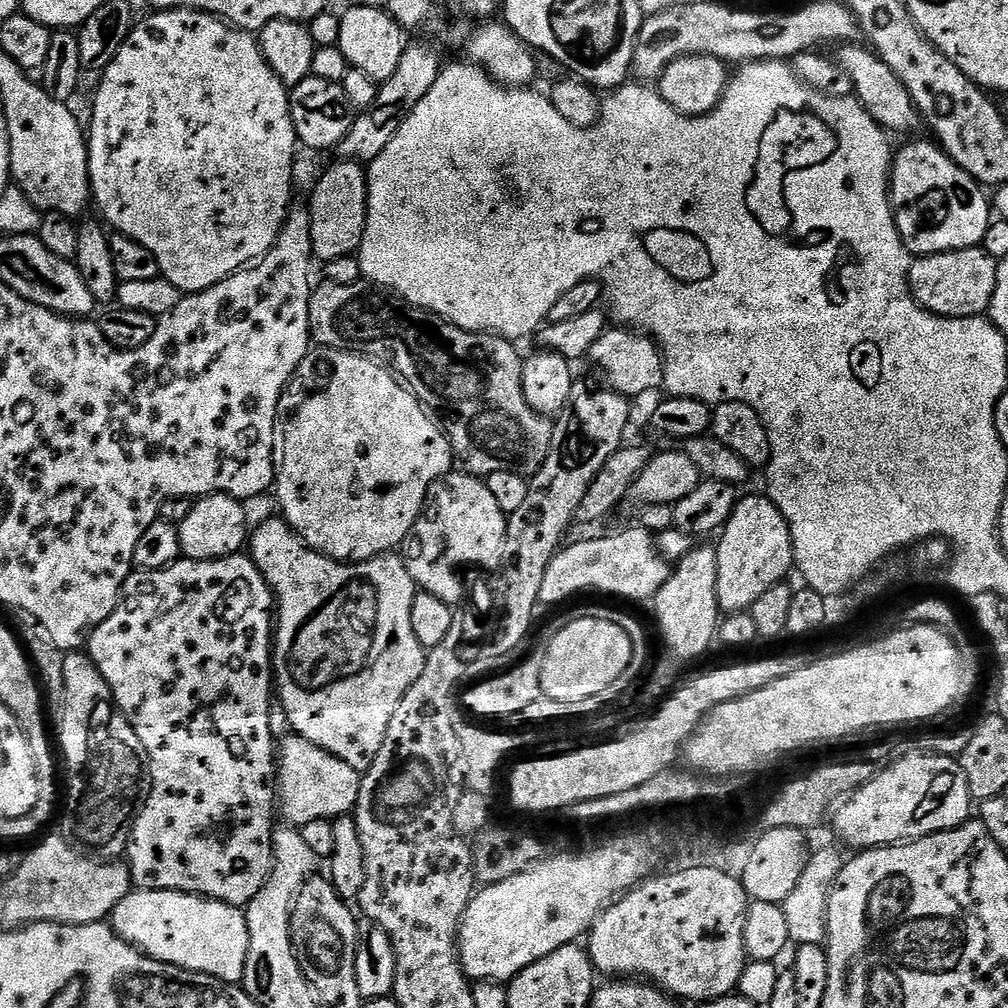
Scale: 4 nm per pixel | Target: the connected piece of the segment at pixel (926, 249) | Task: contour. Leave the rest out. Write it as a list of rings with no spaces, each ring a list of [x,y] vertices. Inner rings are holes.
[[[920,140],[917,144],[908,144],[904,149],[895,153],[892,162],[892,174],[890,177],[890,199],[892,201],[892,213],[896,219],[896,229],[900,232],[902,242],[908,247],[908,251],[912,253],[913,257],[919,258],[921,256],[933,256],[934,254],[942,254],[943,252],[953,252],[954,250],[966,250],[967,248],[981,247],[988,233],[988,228],[991,227],[994,221],[994,212],[990,207],[990,196],[988,196],[983,187],[976,183],[976,179],[965,170],[959,168],[954,160],[948,157],[948,153],[940,147],[939,143],[931,142],[927,144],[926,141]]]

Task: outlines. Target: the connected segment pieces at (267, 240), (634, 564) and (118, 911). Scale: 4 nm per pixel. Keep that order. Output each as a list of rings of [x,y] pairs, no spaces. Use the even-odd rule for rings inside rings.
[[[173,8],[171,10],[156,10],[151,13],[144,21],[137,23],[132,29],[132,33],[128,36],[128,41],[122,46],[122,50],[118,50],[118,54],[110,62],[110,66],[104,69],[99,77],[100,85],[96,88],[96,101],[92,104],[92,132],[87,137],[88,142],[88,173],[92,179],[92,198],[95,207],[100,207],[100,212],[105,216],[103,219],[109,225],[113,224],[113,229],[118,230],[119,235],[134,238],[134,242],[142,242],[142,246],[146,246],[146,250],[150,250],[150,254],[154,254],[154,258],[158,258],[158,266],[160,267],[160,275],[164,279],[174,282],[174,286],[180,288],[181,293],[191,294],[201,292],[210,286],[214,286],[218,282],[222,282],[227,276],[233,276],[239,272],[241,268],[251,265],[253,262],[259,261],[267,254],[276,244],[276,240],[280,237],[280,231],[284,228],[284,221],[288,219],[290,209],[293,207],[292,201],[292,159],[296,156],[296,148],[298,149],[298,141],[296,139],[296,131],[292,125],[290,118],[290,106],[288,98],[289,89],[285,88],[284,83],[274,74],[274,70],[270,70],[270,66],[266,62],[266,58],[260,49],[259,39],[253,33],[243,31],[227,22],[221,17],[211,16],[209,12],[194,12],[190,8]]]
[[[639,526],[628,528],[625,532],[616,532],[613,536],[600,536],[597,540],[580,540],[577,544],[569,543],[561,547],[556,557],[546,566],[546,574],[542,578],[542,594],[540,604],[560,604],[579,592],[588,592],[593,588],[596,592],[609,592],[612,596],[625,596],[628,600],[651,601],[662,590],[670,575],[669,561],[656,547],[653,533]]]
[[[133,890],[128,893],[122,902],[113,910],[110,917],[112,928],[123,938],[127,944],[133,944],[141,952],[146,953],[150,958],[161,960],[167,964],[173,964],[179,968],[185,968],[191,972],[201,972],[207,976],[213,976],[219,980],[225,980],[228,984],[239,985],[244,978],[244,967],[246,966],[246,954],[248,953],[248,917],[241,909],[232,904],[224,904],[220,900],[209,900],[207,896],[193,896],[190,892],[145,892],[143,890]]]

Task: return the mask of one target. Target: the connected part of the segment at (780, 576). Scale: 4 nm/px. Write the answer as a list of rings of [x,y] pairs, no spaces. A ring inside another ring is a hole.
[[[741,495],[732,516],[724,523],[720,538],[715,549],[718,558],[716,593],[721,613],[749,611],[766,590],[789,579],[788,571],[791,573],[794,568],[790,526],[767,495]]]

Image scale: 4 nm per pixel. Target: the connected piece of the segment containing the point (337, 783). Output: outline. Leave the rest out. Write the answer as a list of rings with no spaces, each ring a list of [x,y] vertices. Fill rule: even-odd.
[[[288,734],[278,744],[278,767],[275,785],[278,789],[278,812],[284,815],[289,825],[303,826],[315,820],[332,820],[337,816],[347,816],[353,811],[358,802],[361,773],[354,770],[342,758],[314,746],[306,738],[295,734]]]

